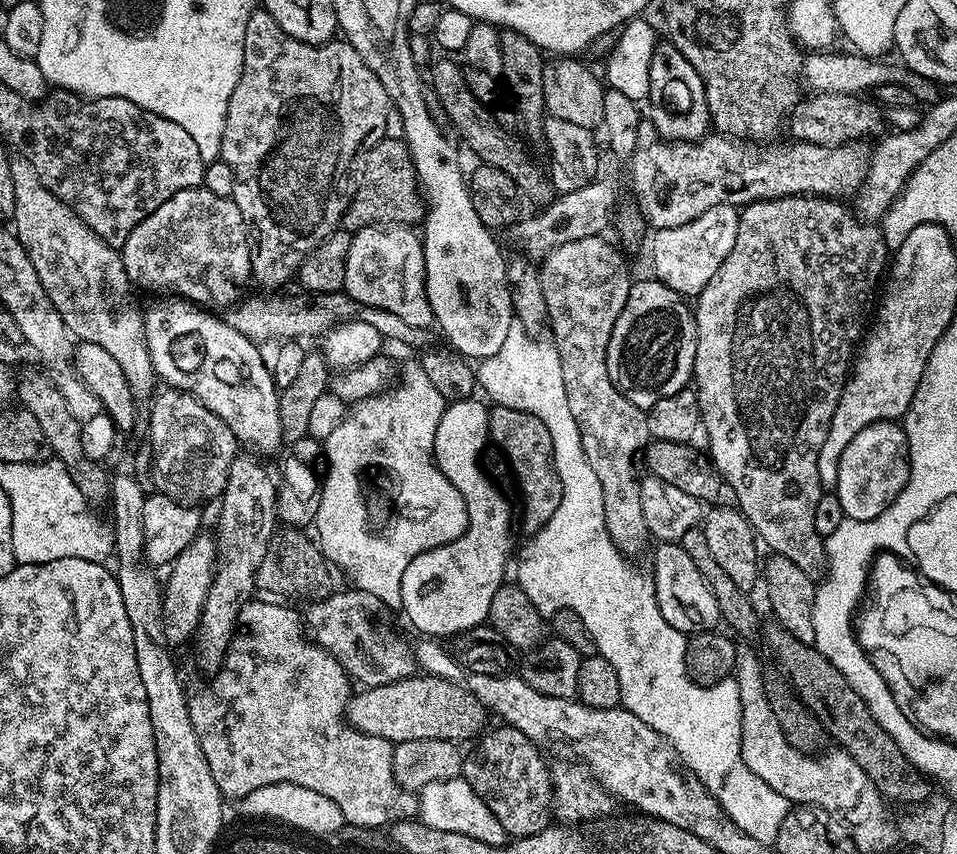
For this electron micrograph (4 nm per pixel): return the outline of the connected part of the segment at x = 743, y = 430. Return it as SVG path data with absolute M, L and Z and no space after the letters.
M809 194L780 196L776 200L756 200L753 204L743 205L739 209L740 229L738 238L734 238L734 250L726 254L726 262L718 266L718 274L710 278L706 290L702 290L694 300L696 357L692 375L696 397L700 403L702 432L703 435L708 435L706 452L712 467L726 485L727 491L729 488L736 495L735 507L739 508L740 513L752 524L752 530L762 541L763 547L765 544L766 547L772 548L768 550L775 555L790 558L794 566L806 570L806 574L813 578L819 577L819 572L821 575L826 568L825 537L820 536L818 530L814 530L814 510L822 495L818 478L818 450L822 450L822 442L826 442L826 430L830 430L834 410L838 410L838 398L844 389L844 381L848 379L858 341L866 328L864 319L868 316L868 307L871 304L873 307L874 297L890 264L890 245L884 241L883 231L875 223L860 219L849 209L848 213L840 204L843 203L836 198L821 198Z

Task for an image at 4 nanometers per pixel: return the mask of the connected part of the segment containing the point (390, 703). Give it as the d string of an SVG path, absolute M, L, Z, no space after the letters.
M427 674L407 676L405 680L373 688L365 687L349 696L346 709L351 728L374 738L386 738L394 746L402 742L418 742L418 738L438 738L462 744L464 740L475 739L485 729L486 718L488 711L484 704L463 685Z

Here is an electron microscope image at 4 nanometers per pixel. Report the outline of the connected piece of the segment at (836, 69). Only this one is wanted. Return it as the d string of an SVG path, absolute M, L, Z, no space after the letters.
M821 50L809 51L804 58L804 67L802 69L802 84L809 93L829 92L830 94L838 94L839 92L847 92L849 94L864 94L869 90L874 90L883 84L905 84L911 92L916 96L917 101L932 102L937 99L937 85L933 81L922 78L918 74L914 74L908 68L896 64L884 64L883 59L869 59L867 56L859 54L851 54L847 56L844 52L836 52L837 50Z

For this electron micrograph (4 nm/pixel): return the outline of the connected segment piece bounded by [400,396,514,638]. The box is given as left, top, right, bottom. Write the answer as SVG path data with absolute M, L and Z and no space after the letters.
M471 396L465 400L447 403L442 418L439 419L438 429L435 430L434 450L432 454L436 465L444 477L460 495L466 504L467 528L454 542L446 546L435 547L434 550L423 551L417 558L406 566L402 576L400 599L401 611L405 612L409 622L420 631L421 635L430 638L451 638L474 625L483 624L488 619L491 599L504 583L508 558L514 546L512 538L512 520L514 524L514 506L507 496L498 491L497 486L482 474L480 458L482 450L488 446L489 407L483 400Z

